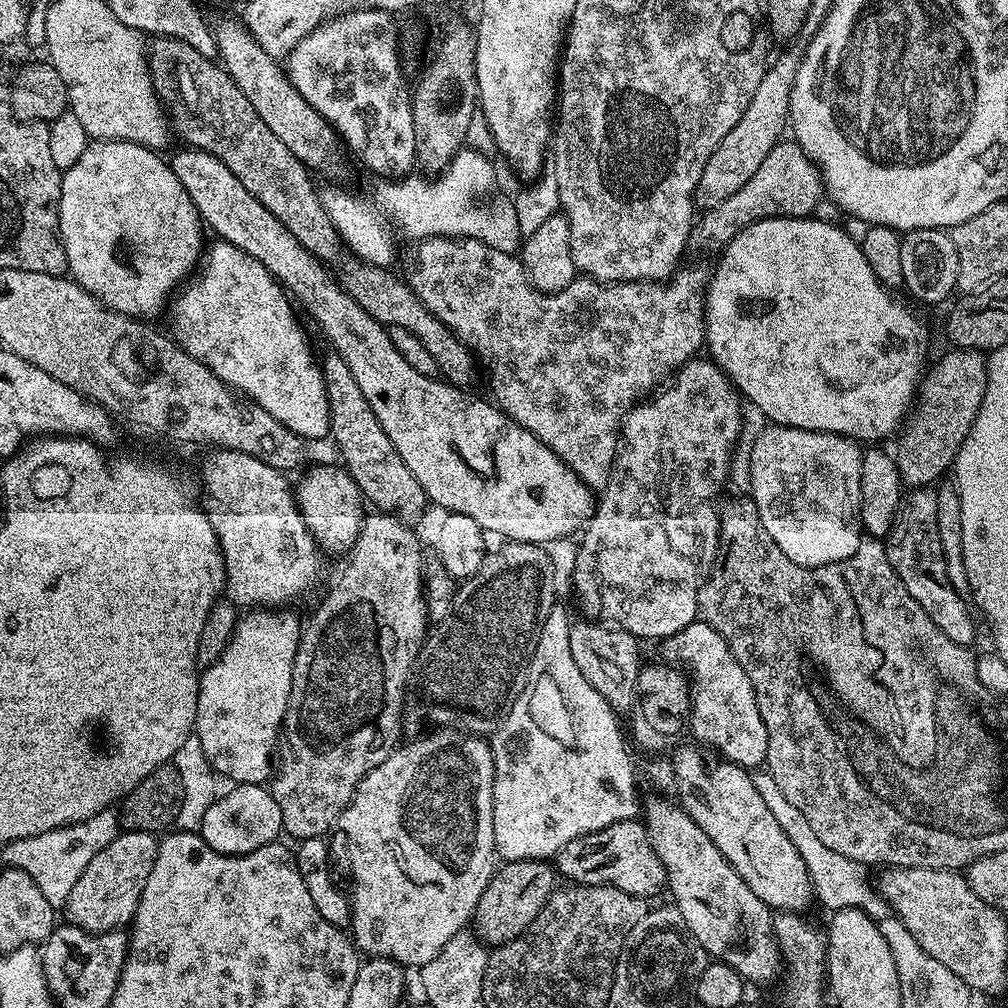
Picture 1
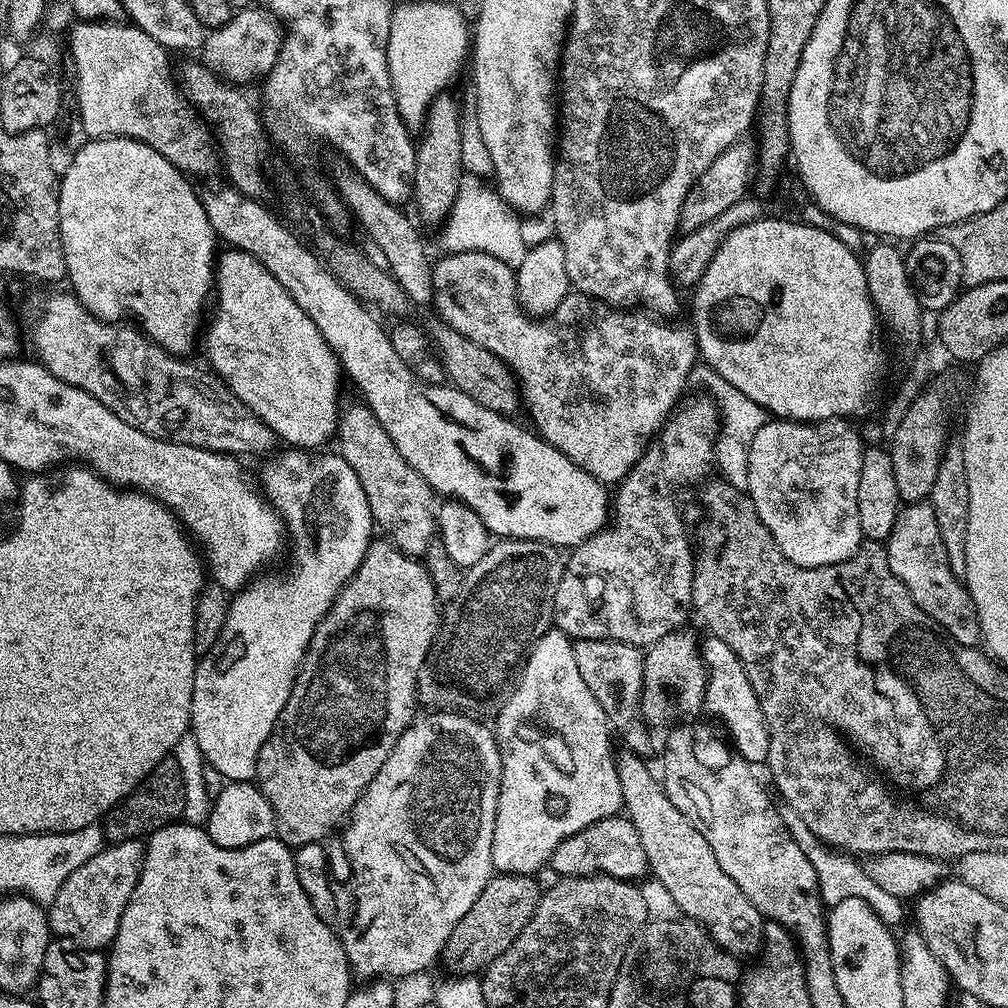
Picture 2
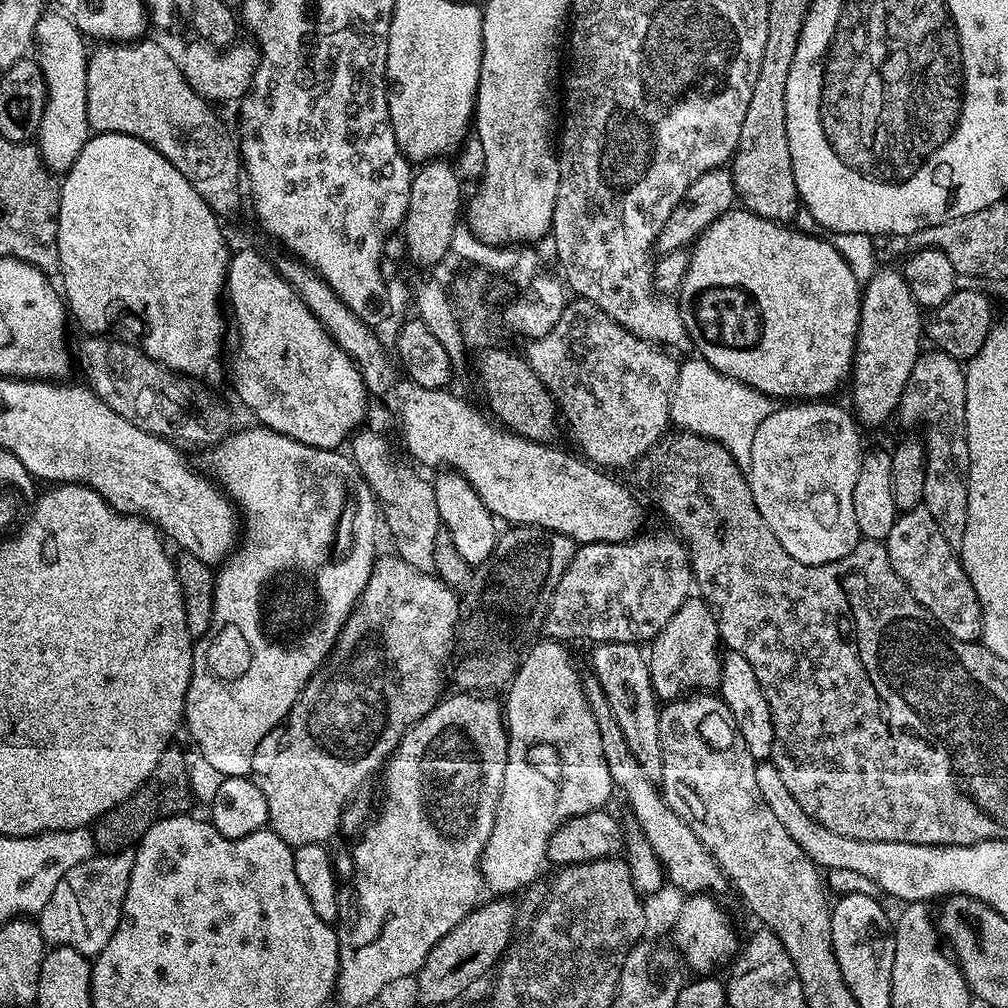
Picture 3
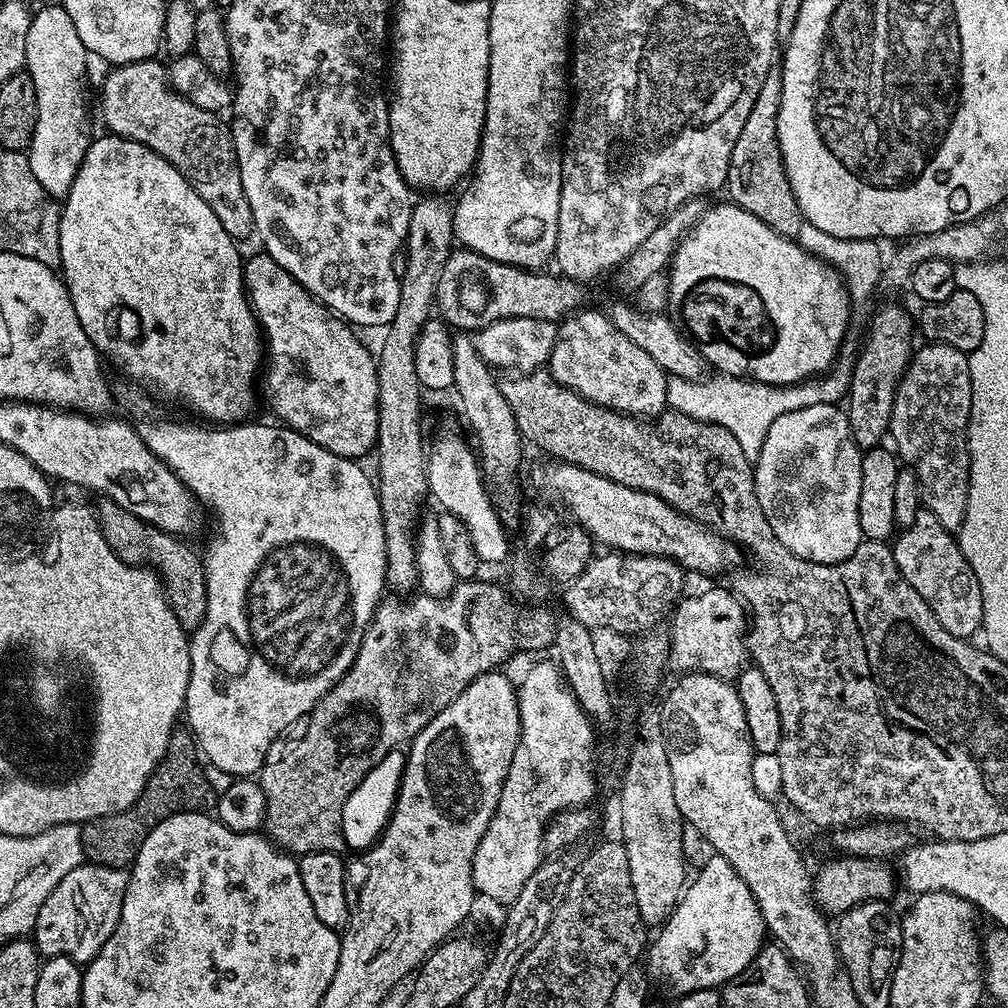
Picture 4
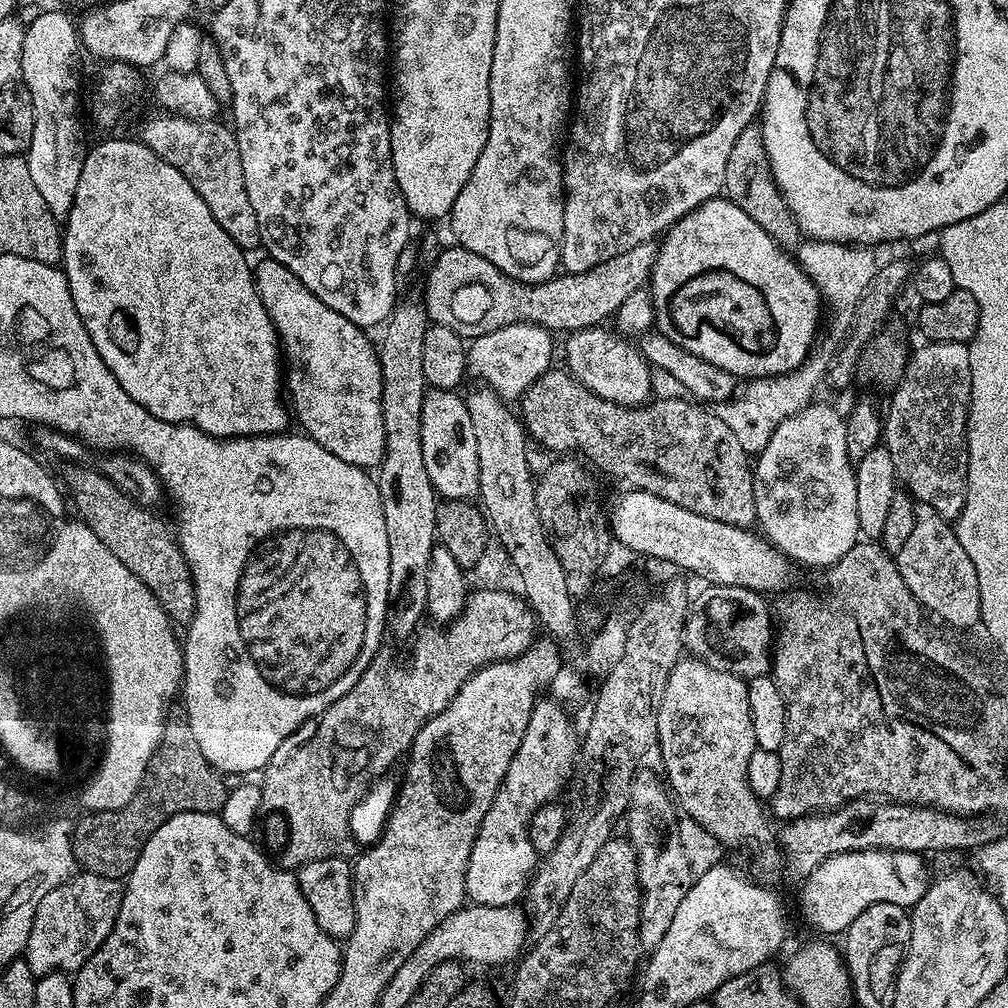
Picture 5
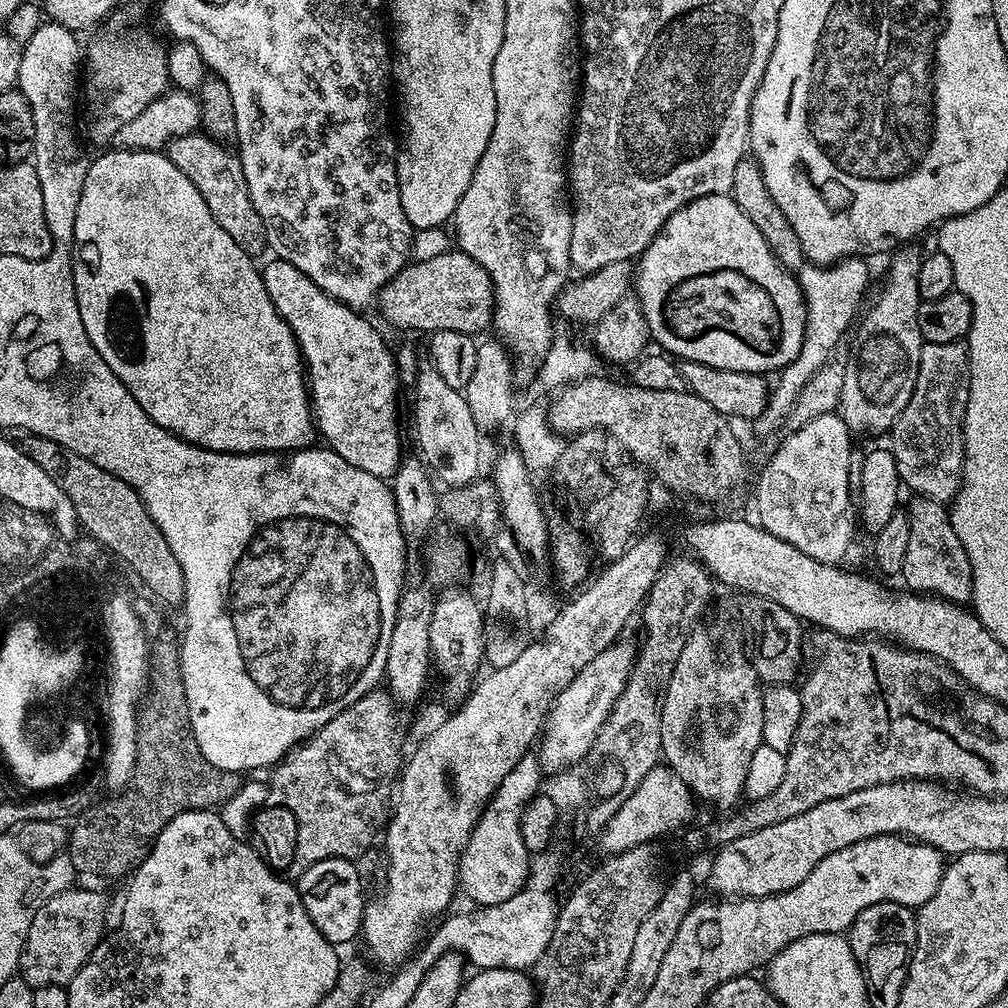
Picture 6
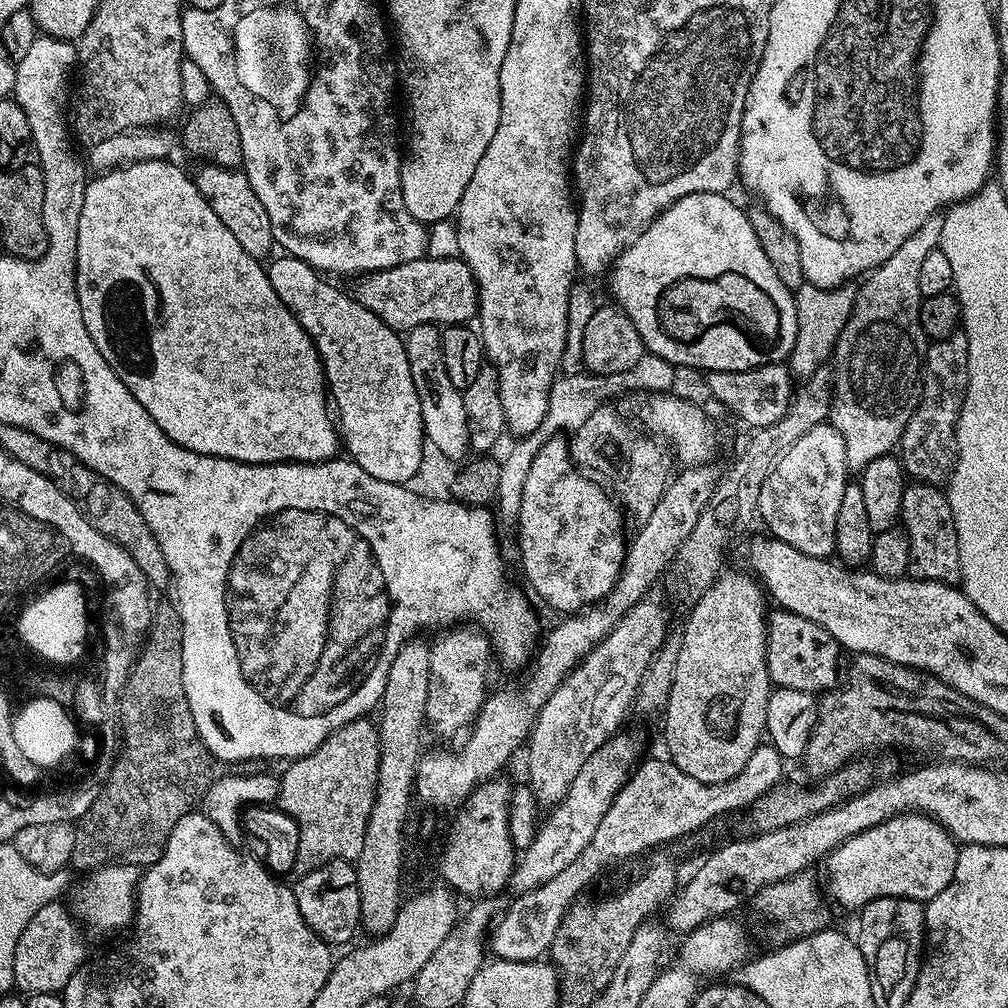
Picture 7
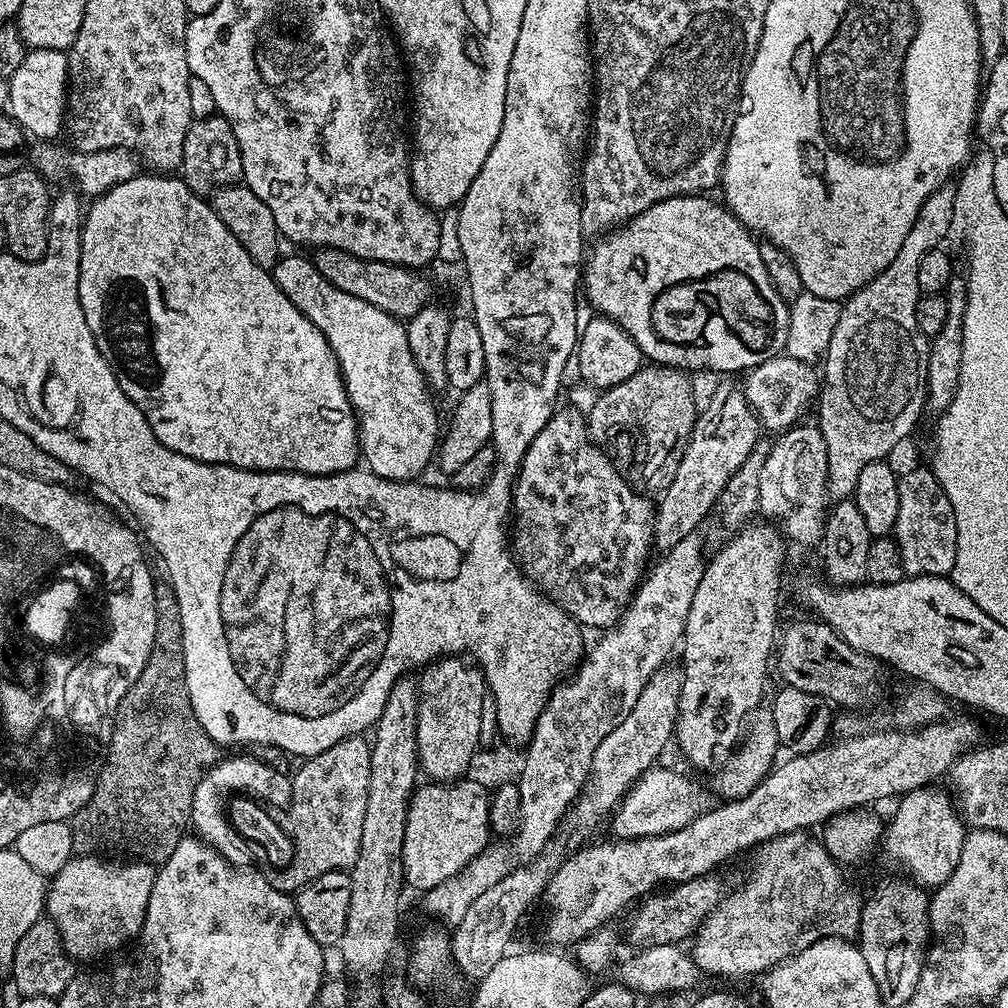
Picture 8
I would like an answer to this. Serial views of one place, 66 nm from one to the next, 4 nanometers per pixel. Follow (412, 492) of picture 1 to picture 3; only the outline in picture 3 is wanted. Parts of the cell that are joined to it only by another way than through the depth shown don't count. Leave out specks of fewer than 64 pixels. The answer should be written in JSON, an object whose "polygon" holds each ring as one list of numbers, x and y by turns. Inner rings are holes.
{"polygon":[[360,430,351,437,352,452,350,459,356,466,364,481,370,486,372,495,376,497,379,511,382,513,382,524,388,527,392,535,395,555,398,555,419,572,435,573,434,542,438,538,438,530,442,527,438,512,435,490,420,476,415,476,404,464,396,461,388,440,380,432,364,432]]}

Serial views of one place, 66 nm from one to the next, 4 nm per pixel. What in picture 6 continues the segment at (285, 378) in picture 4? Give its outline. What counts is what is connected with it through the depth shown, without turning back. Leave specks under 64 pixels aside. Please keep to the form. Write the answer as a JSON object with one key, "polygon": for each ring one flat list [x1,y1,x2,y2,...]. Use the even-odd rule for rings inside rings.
{"polygon":[[272,258,268,265,263,265,262,275,266,294,270,294,270,302,274,302,278,314,282,314,282,318,290,326,304,358,312,414,322,440,324,436,323,443,342,458,346,458,350,466,366,470,366,474,381,478,395,476,402,459,400,420,396,417,396,391,401,391,402,385,396,371,393,349,388,349,383,334,364,317,367,315,326,294,317,284,310,282,310,278,306,278,306,274,298,270,298,266]]}

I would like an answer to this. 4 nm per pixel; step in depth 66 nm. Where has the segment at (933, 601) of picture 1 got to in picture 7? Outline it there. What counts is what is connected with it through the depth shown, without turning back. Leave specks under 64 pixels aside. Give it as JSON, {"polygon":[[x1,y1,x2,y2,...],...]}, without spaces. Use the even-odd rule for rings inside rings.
{"polygon":[[905,483,900,520,910,542,907,575,918,580,955,585,960,578,958,534,954,530,954,514,947,495,934,484]]}

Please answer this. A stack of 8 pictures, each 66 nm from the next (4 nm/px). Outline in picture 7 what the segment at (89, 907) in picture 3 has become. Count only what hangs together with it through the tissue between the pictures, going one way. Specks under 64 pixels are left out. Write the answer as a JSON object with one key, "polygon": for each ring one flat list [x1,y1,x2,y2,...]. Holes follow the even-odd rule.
{"polygon":[[60,902,42,906,42,910,30,918,26,930,22,930,22,938,18,938,18,947,14,950,14,985,17,989,21,988,21,993,63,993,72,975,85,963,84,940,79,932,81,929,73,913,65,905,64,908]]}

